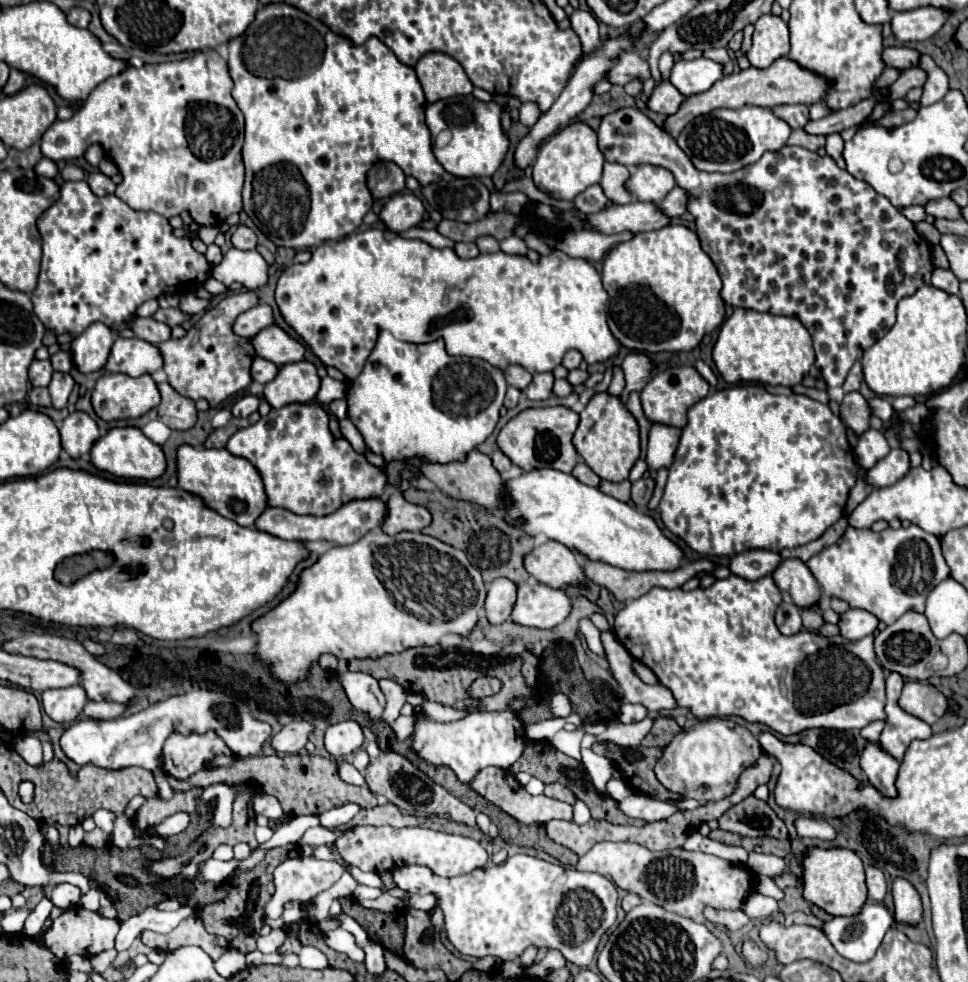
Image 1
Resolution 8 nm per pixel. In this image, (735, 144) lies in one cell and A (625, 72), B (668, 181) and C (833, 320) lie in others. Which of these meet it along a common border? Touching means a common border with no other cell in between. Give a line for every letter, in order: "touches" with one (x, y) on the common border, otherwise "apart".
A: apart
B: apart
C: touches (719, 171)

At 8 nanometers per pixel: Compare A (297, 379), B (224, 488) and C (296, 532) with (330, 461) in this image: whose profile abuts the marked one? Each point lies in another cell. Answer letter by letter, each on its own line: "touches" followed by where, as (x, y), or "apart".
A: touches (293, 402)
B: touches (255, 470)
C: touches (323, 515)

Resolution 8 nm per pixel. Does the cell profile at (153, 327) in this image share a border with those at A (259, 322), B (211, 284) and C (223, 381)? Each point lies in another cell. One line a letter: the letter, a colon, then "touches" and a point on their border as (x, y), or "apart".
A: apart
B: apart
C: touches (164, 341)

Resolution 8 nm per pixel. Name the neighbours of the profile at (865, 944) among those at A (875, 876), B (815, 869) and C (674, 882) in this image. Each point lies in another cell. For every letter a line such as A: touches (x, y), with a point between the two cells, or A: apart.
A: touches (875, 901)
B: touches (851, 915)
C: apart

